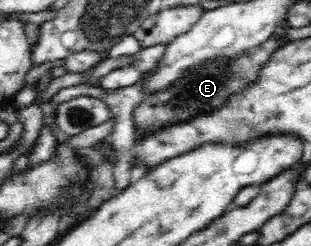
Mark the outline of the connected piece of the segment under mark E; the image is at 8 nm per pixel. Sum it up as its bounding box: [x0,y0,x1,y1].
[132,34,290,142]

